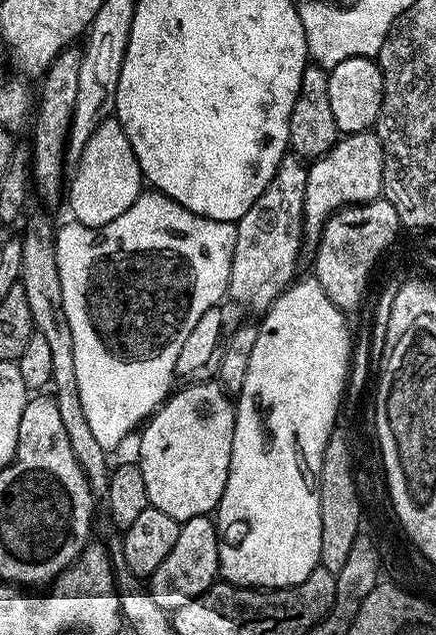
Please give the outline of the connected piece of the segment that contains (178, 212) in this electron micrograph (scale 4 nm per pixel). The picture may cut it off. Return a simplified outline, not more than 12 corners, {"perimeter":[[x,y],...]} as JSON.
{"perimeter":[[142,192],[56,230],[105,450],[170,396],[237,226]]}

